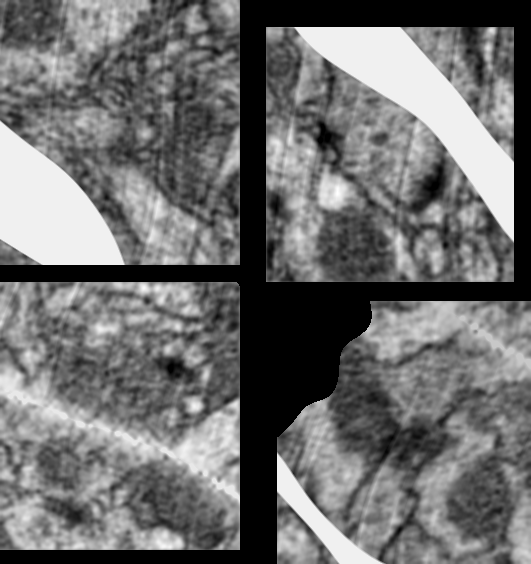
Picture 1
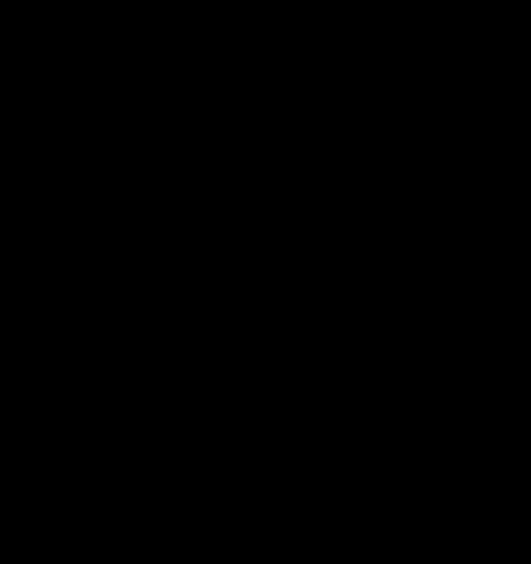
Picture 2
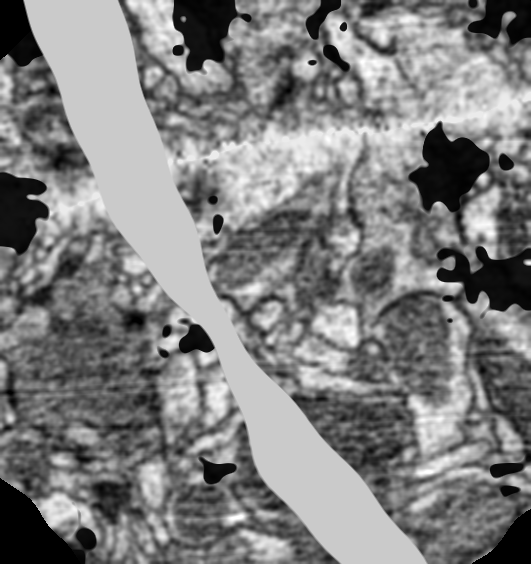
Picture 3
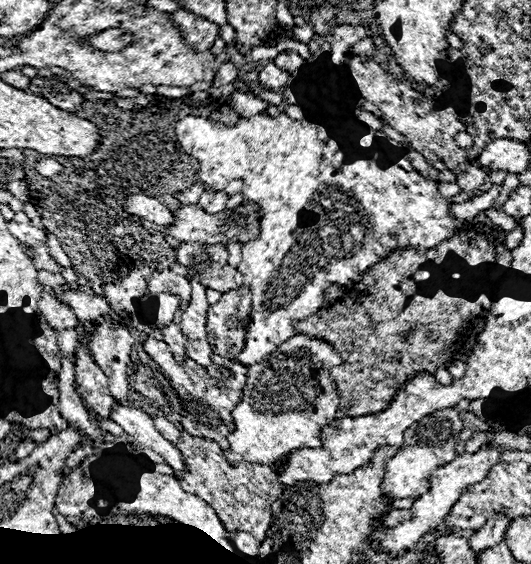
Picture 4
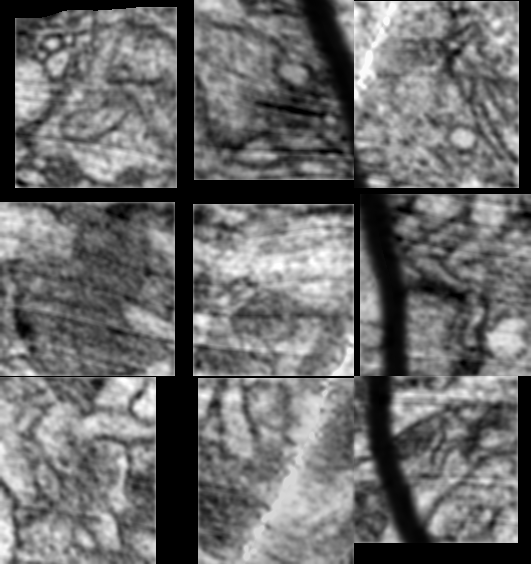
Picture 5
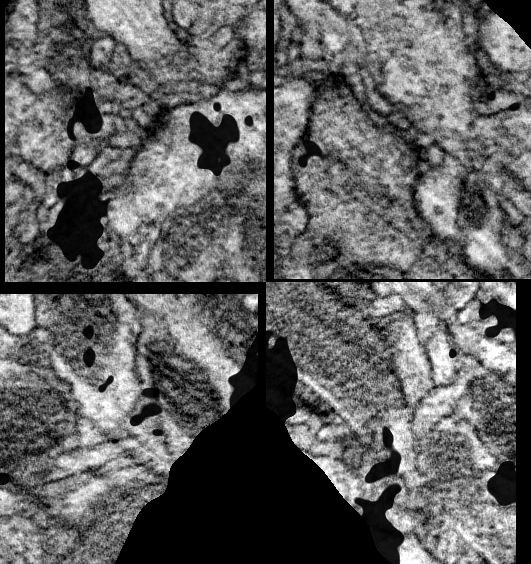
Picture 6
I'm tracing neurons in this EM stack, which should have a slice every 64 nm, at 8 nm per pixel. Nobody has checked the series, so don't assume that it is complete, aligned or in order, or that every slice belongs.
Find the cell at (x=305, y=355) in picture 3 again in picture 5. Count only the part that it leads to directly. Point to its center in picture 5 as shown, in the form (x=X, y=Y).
(x=266, y=399)

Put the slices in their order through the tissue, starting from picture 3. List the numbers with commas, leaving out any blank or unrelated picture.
3, 6, 5, 4, 1

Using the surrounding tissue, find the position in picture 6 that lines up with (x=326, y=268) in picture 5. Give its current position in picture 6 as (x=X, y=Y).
(x=185, y=176)

